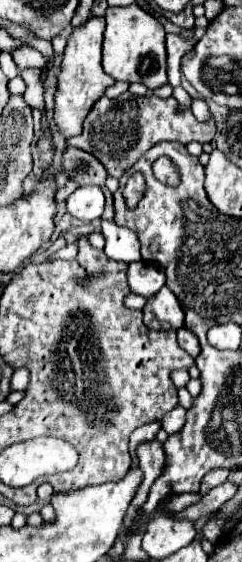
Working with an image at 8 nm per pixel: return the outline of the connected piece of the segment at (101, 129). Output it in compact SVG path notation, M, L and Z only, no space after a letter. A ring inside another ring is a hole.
M126 91L118 99L104 97L102 101L98 101L94 105L94 111L90 111L84 121L82 135L68 139L66 143L86 153L92 153L100 163L104 163L108 175L120 179L124 171L128 171L150 147L160 141L178 141L182 145L198 141L200 145L206 145L214 139L214 135L214 119L210 119L208 123L198 123L192 111L178 111L178 103L174 97L160 99L152 93L138 97Z

